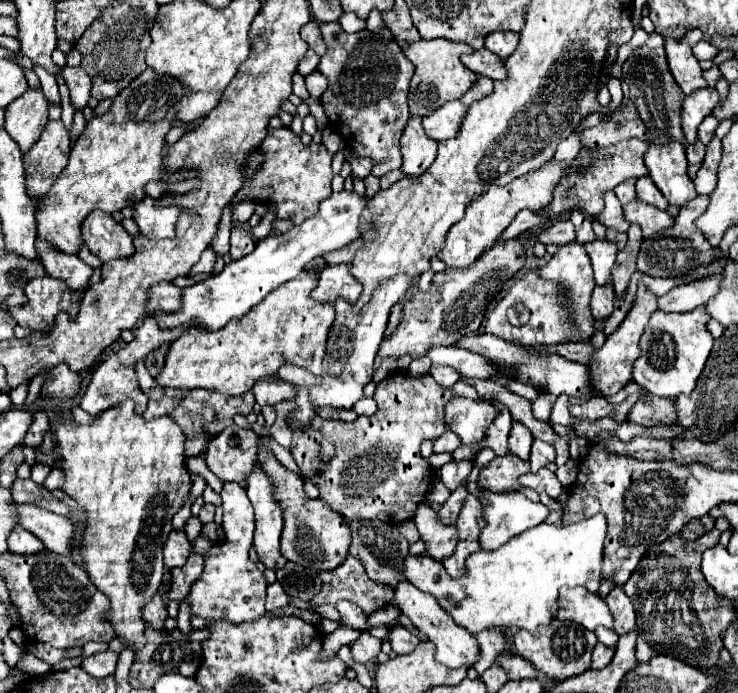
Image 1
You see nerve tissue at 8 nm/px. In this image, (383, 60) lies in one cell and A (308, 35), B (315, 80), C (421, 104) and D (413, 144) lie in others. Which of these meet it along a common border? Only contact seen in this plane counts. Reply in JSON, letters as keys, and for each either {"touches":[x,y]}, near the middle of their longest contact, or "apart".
{"A":{"touches":[323,40]},"B":{"touches":[326,79]},"C":{"touches":[411,77]},"D":{"touches":[400,141]}}

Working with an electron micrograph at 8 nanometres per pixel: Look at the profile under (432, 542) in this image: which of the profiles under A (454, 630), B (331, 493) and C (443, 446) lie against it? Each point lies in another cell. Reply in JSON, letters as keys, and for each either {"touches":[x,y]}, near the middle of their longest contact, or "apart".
{"A":"apart","B":{"touches":[416,509]},"C":"apart"}

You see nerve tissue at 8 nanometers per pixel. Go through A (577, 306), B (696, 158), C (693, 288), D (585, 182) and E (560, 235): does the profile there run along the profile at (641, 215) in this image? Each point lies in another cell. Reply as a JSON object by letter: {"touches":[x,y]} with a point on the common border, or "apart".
{"A":"apart","B":"apart","C":"apart","D":"apart","E":"apart"}

